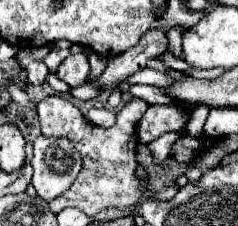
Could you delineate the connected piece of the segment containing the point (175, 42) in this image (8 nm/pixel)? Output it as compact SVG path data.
M181 25L171 27L167 31L167 51L173 53L177 59L183 59L183 47L181 47L181 43L183 43L183 35L185 33L187 33L187 29L181 27Z

